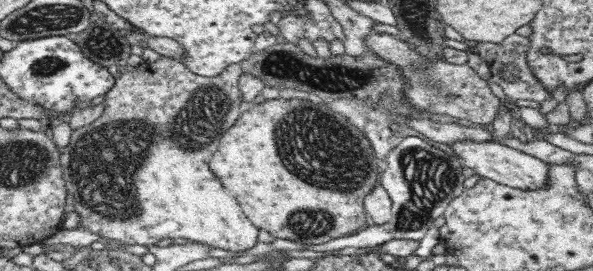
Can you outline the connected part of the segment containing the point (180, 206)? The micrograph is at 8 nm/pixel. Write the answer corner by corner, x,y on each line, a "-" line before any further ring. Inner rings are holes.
160,56
156,61
144,61
137,65
134,71
124,71
115,78
114,87
104,95
104,112
94,123
76,129
71,134
71,140
61,152
60,161
66,180
66,189
70,197
70,208
81,217
81,225
86,230
110,237
116,242
131,243
132,245
155,245
160,239
188,239
212,248
244,251
258,243
258,228
246,217
236,198
220,183
220,178
209,168
209,159
218,149
219,139
229,127
238,121
243,110
243,97
239,88
239,77
243,71
239,63
232,63
222,69
222,73
214,77
204,77
195,74
182,61
173,57

